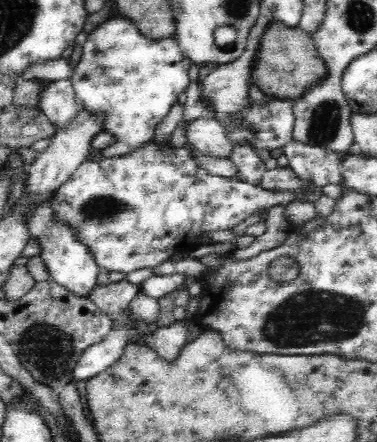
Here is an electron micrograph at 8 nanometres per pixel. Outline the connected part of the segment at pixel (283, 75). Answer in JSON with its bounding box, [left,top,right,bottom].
[250,17,326,101]

